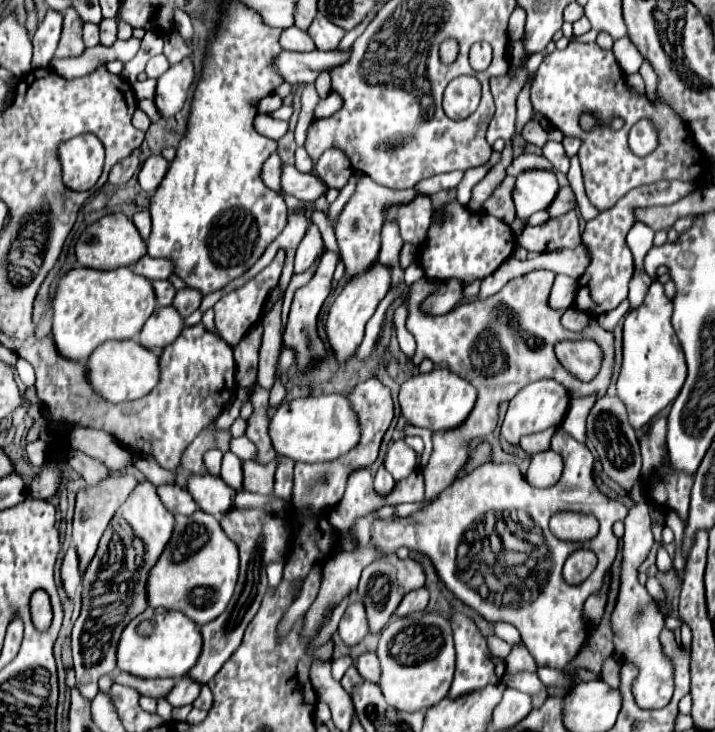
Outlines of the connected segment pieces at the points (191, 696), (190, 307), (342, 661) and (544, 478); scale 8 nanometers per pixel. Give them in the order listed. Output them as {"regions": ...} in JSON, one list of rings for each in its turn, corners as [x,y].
{"regions":[[[[184,675],[182,679],[176,681],[174,689],[170,691],[170,695],[166,697],[166,701],[172,705],[172,707],[182,707],[182,705],[188,705],[192,703],[198,695],[200,695],[200,689],[202,685],[198,681],[194,681],[192,677]]],[[[184,287],[176,293],[176,299],[174,299],[174,307],[180,311],[182,317],[188,317],[190,313],[194,313],[196,309],[200,309],[200,303],[202,303],[202,293],[198,289],[190,289],[190,287]]],[[[340,657],[340,659],[334,659],[332,661],[332,677],[336,681],[342,679],[342,675],[346,673],[346,669],[352,665],[352,659],[350,657]]],[[[542,451],[530,457],[530,465],[526,471],[526,481],[532,487],[550,487],[558,481],[562,473],[562,457],[554,451]]]]}

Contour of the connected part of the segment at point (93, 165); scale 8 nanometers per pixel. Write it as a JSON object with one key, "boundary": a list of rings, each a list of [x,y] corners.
{"boundary":[[[92,133],[68,139],[58,147],[62,164],[62,179],[74,191],[92,188],[102,174],[105,150],[100,139]]]}

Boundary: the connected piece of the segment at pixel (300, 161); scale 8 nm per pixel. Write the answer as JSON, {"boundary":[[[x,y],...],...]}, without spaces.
{"boundary":[[[298,147],[296,149],[296,169],[298,171],[312,171],[312,159],[310,159],[310,155],[306,153],[306,149],[304,147]]]}

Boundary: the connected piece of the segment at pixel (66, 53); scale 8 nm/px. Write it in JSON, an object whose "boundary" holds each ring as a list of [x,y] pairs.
{"boundary":[[[74,7],[66,9],[64,15],[64,29],[62,29],[62,39],[60,45],[54,53],[54,57],[76,57],[84,51],[82,43],[82,19],[76,13]]]}

